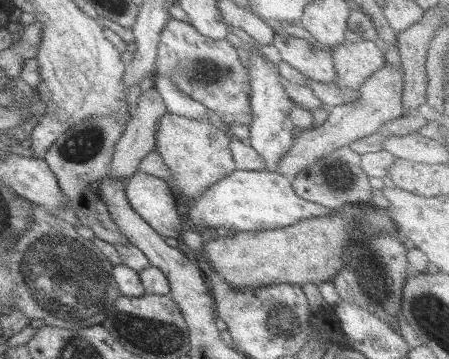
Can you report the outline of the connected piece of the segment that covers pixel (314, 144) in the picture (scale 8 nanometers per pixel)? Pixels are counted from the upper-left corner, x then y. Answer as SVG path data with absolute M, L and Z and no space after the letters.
M386 61L368 80L365 80L356 90L359 97L352 104L342 104L330 107L330 114L321 126L299 131L292 147L280 164L276 164L275 172L294 179L302 170L314 165L316 161L326 158L334 150L348 147L352 142L378 132L378 129L389 120L403 114L403 73Z

